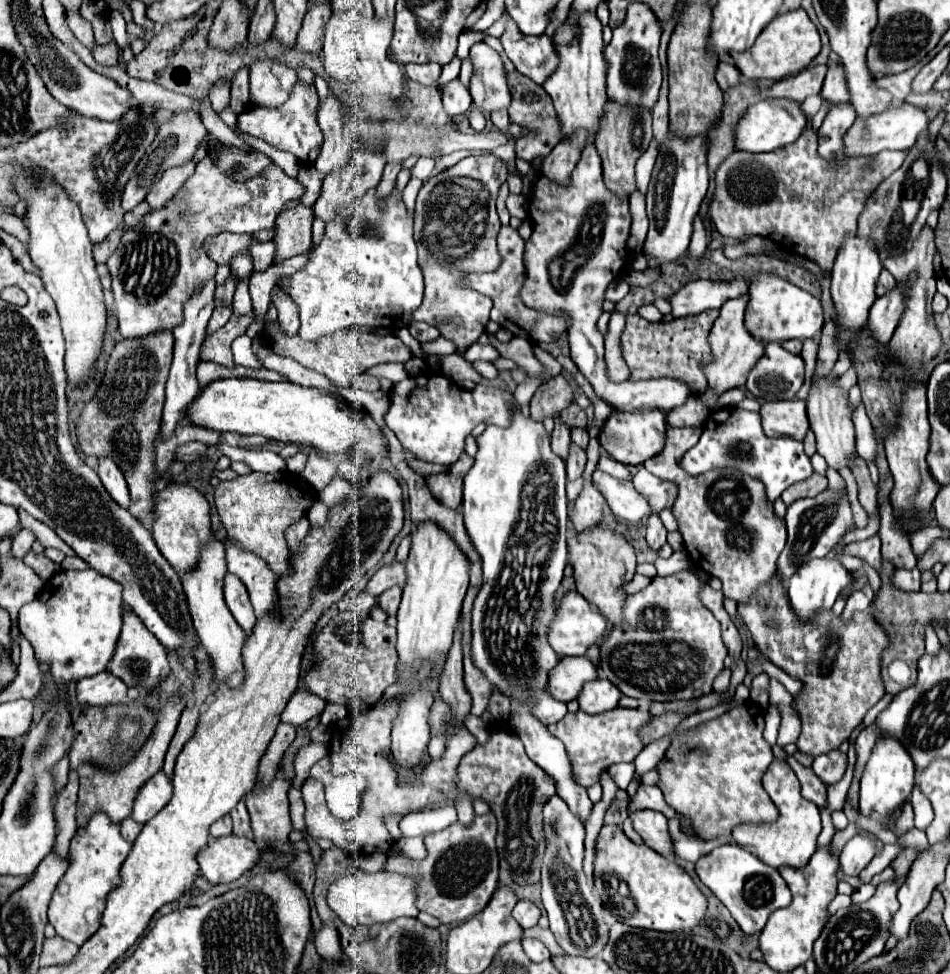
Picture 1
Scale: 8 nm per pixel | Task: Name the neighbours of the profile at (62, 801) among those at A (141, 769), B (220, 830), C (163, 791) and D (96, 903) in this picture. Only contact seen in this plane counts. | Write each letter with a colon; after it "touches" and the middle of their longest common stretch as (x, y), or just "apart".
A: touches (76, 799)
B: apart
C: apart
D: touches (70, 843)

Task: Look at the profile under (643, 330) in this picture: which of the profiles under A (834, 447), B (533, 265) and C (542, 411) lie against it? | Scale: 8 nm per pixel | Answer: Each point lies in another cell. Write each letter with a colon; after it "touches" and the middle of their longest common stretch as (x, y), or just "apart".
A: apart
B: touches (666, 376)
C: apart

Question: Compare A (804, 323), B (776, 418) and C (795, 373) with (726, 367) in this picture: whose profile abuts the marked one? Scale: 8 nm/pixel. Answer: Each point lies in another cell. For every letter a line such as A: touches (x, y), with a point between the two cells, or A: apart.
A: touches (746, 323)
B: apart
C: touches (755, 364)

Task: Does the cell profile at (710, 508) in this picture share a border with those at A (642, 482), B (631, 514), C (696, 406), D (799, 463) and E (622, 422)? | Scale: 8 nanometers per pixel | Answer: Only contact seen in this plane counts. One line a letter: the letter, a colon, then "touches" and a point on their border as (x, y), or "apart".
A: touches (663, 480)
B: apart
C: touches (685, 426)
D: touches (721, 469)
E: touches (658, 452)

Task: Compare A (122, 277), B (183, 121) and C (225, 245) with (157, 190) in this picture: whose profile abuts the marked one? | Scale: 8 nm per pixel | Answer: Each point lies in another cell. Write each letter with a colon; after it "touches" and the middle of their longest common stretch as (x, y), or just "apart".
A: touches (177, 193)
B: touches (163, 173)
C: apart

